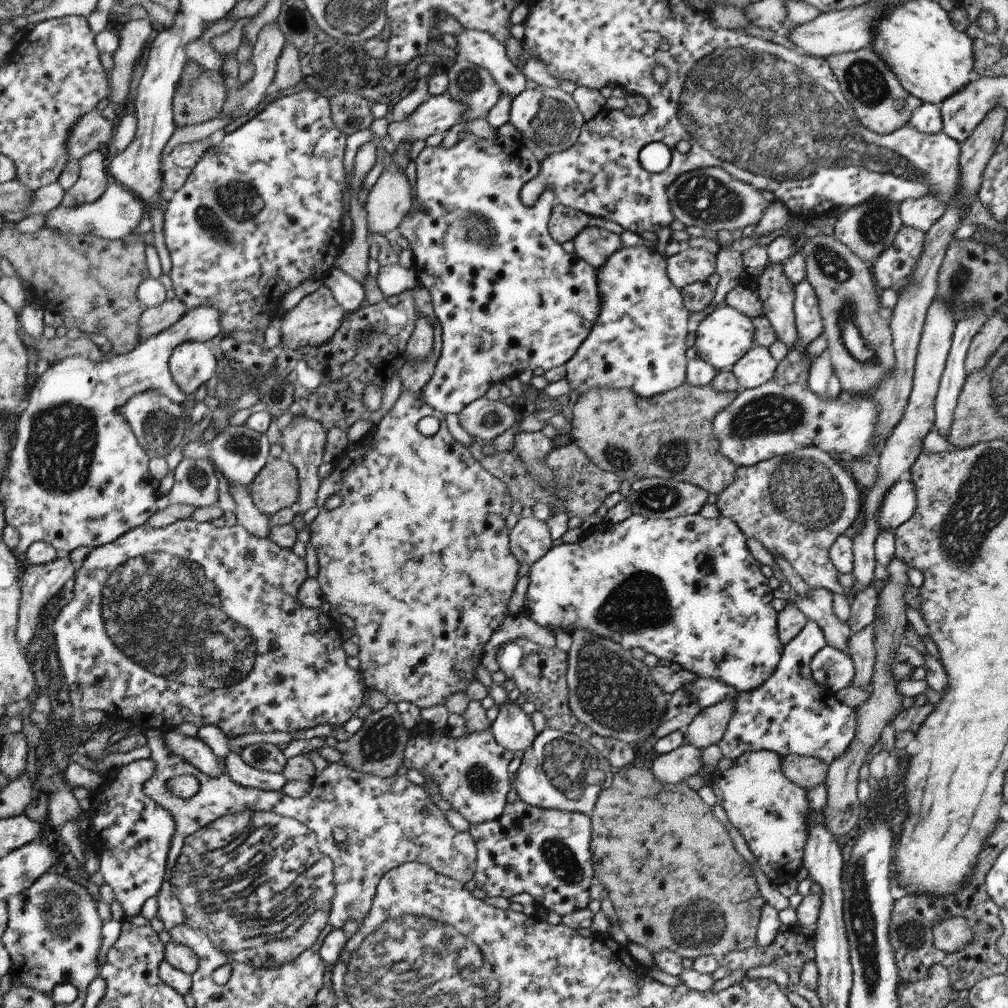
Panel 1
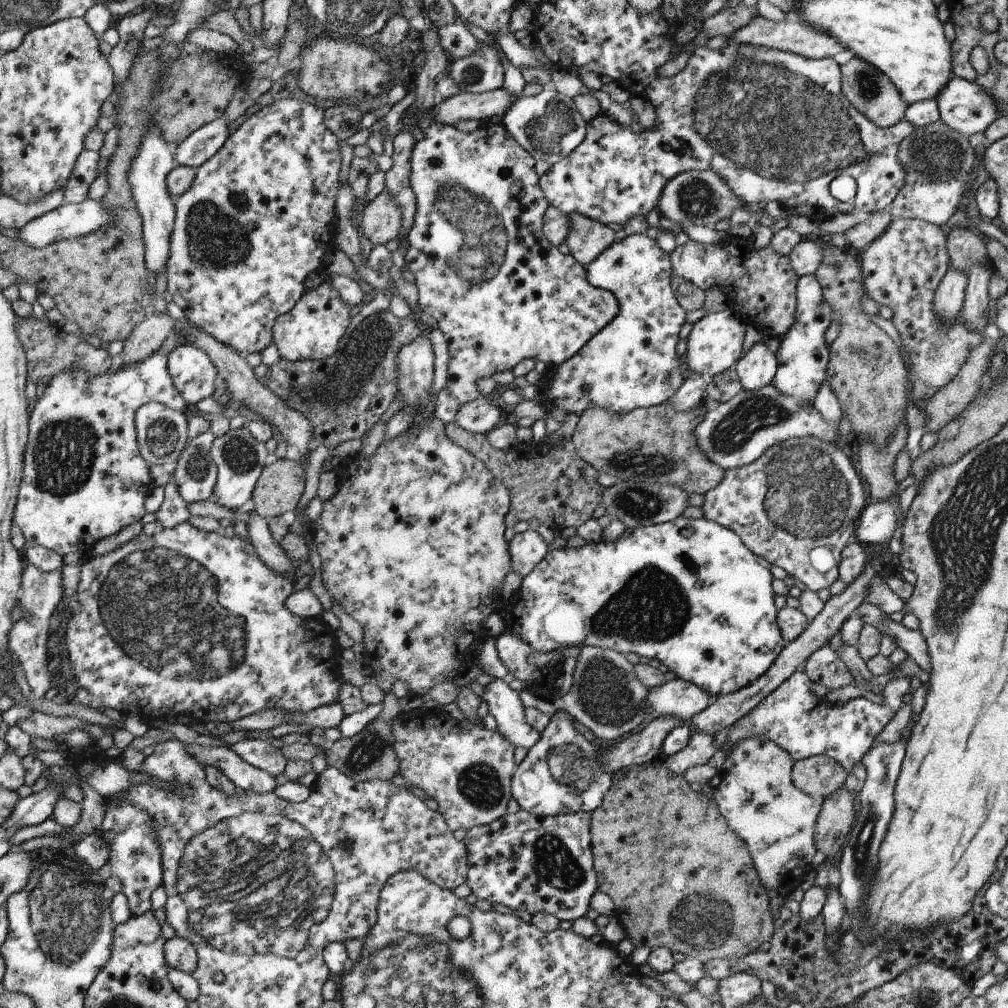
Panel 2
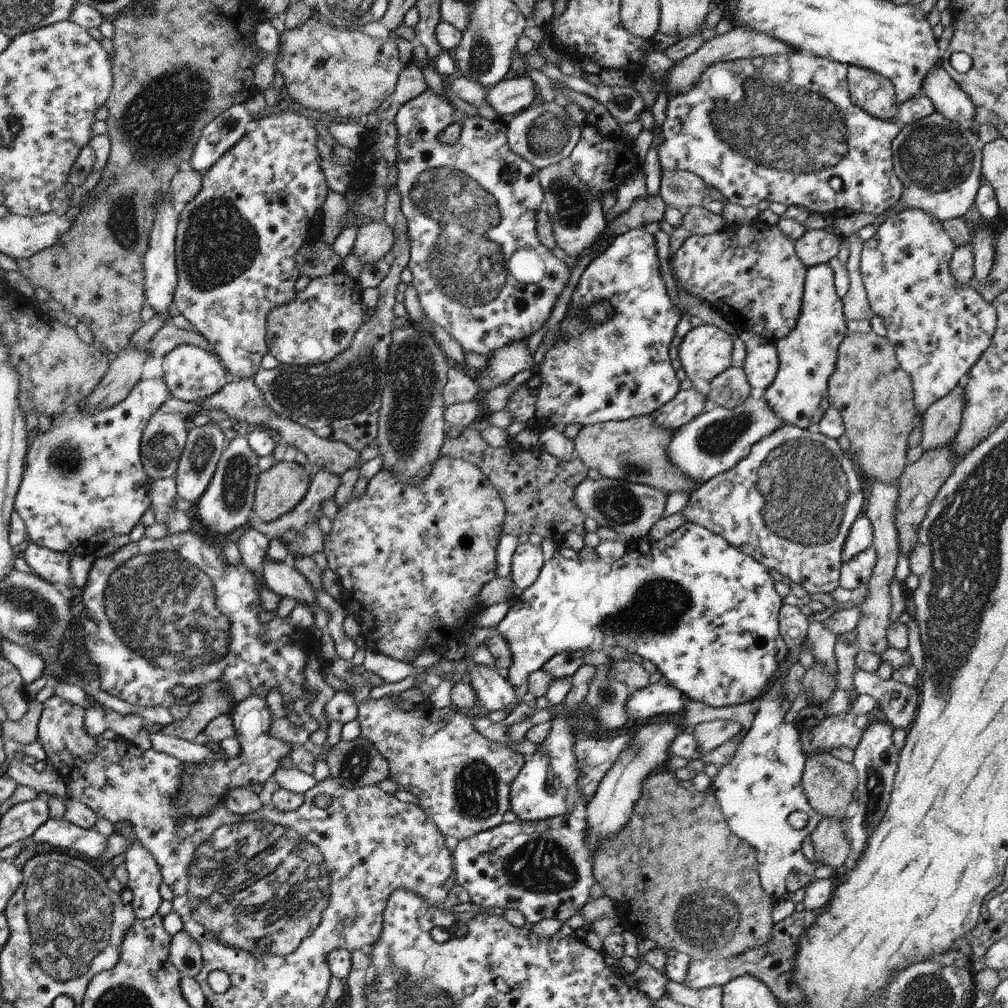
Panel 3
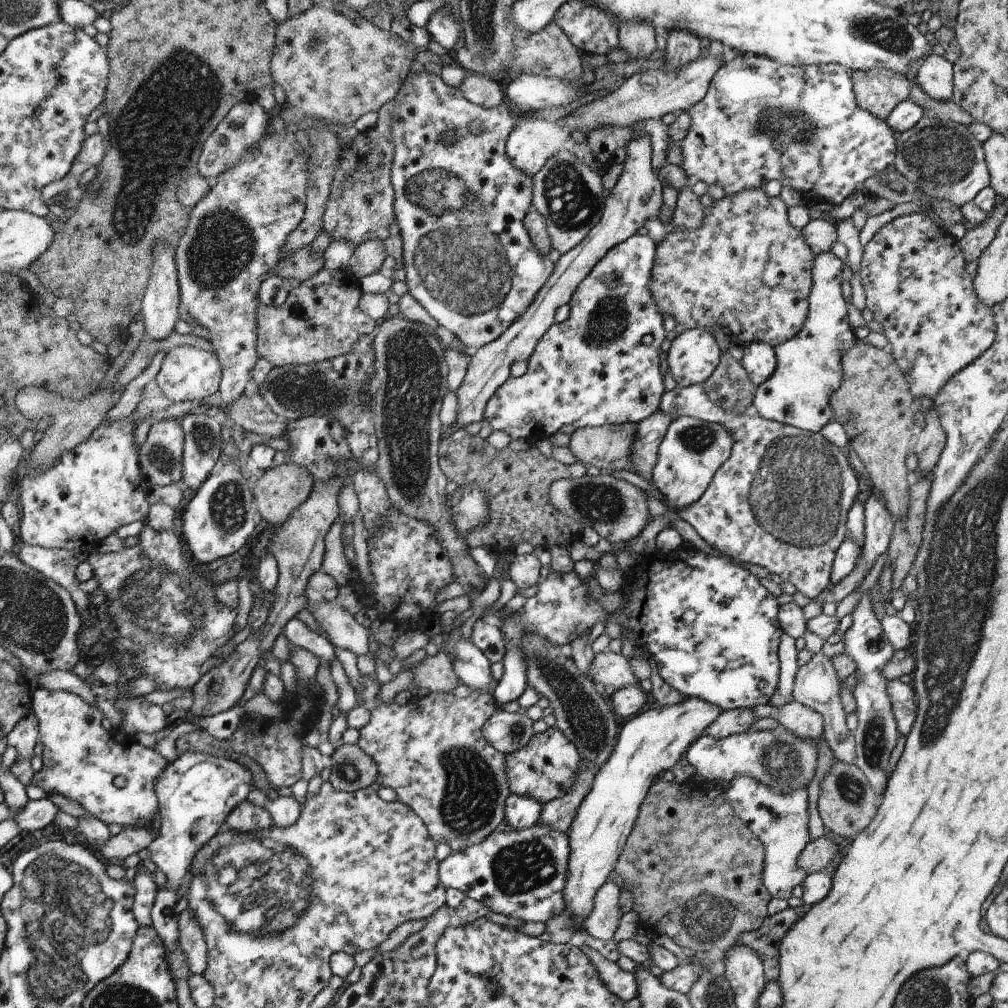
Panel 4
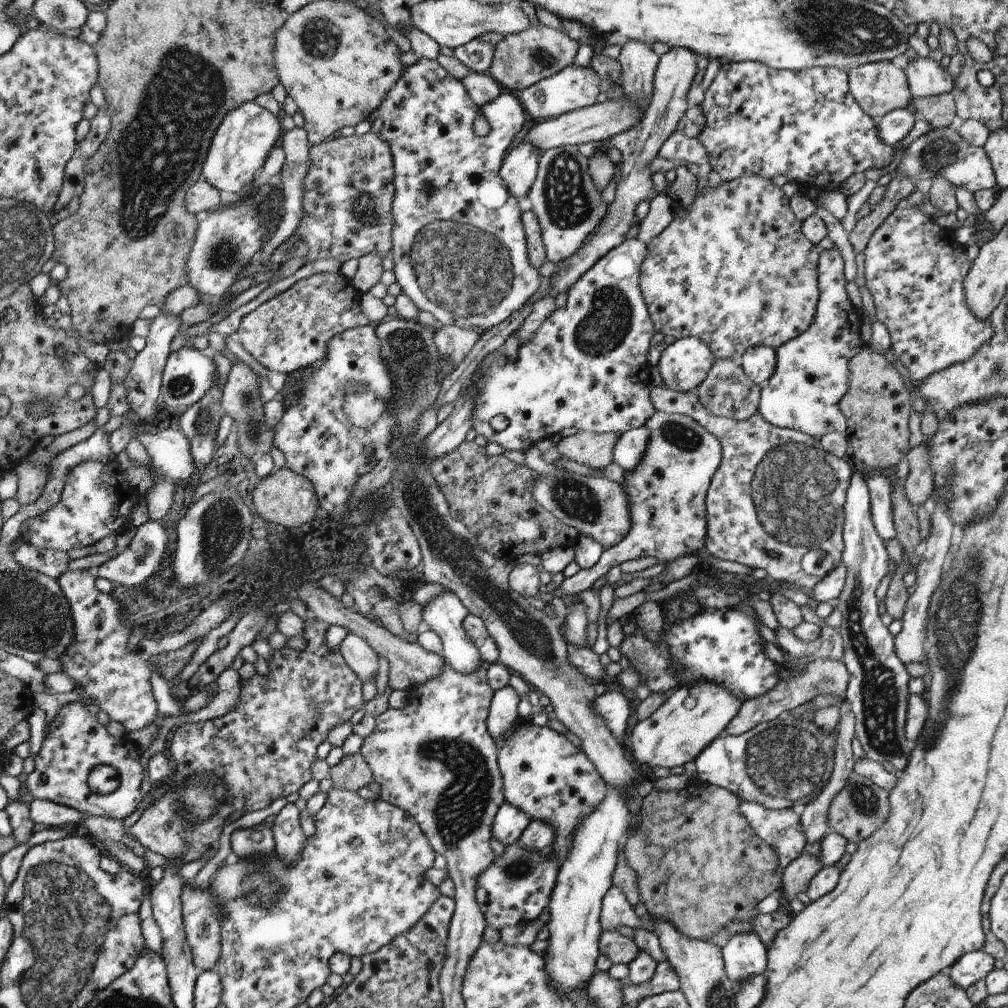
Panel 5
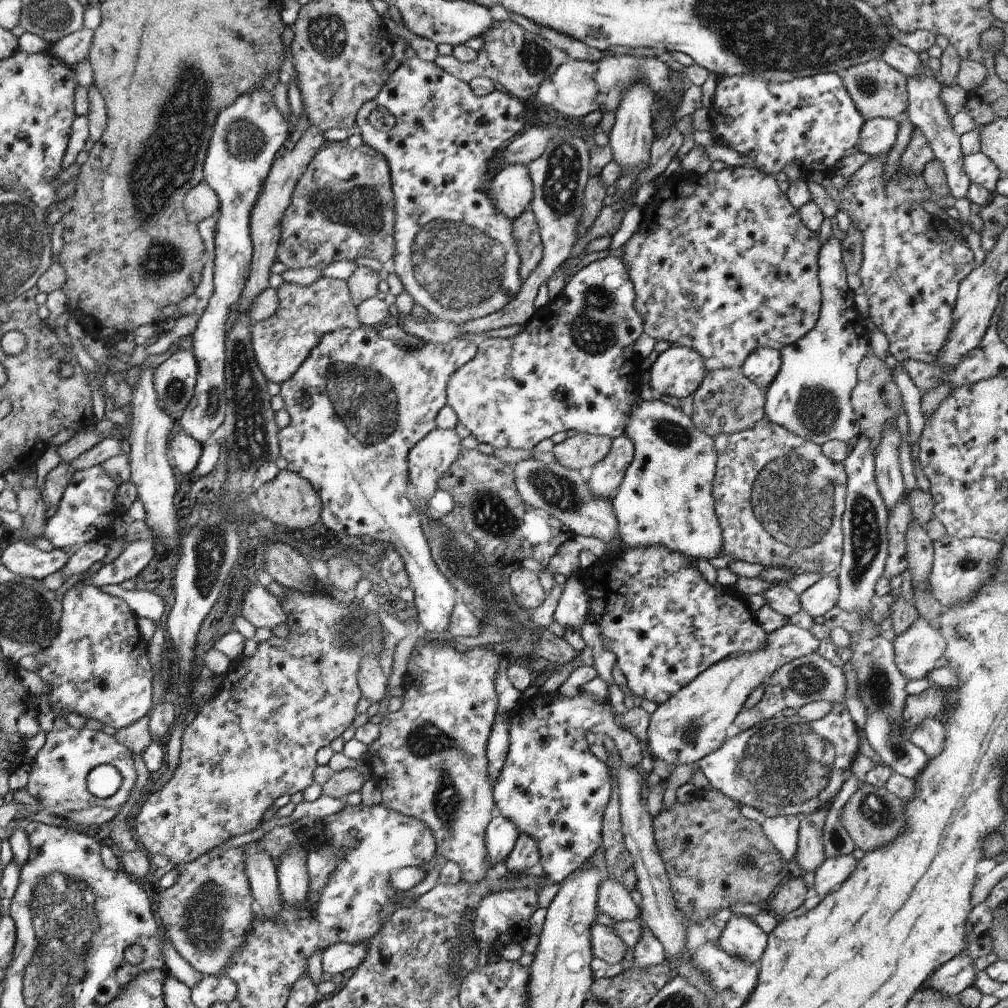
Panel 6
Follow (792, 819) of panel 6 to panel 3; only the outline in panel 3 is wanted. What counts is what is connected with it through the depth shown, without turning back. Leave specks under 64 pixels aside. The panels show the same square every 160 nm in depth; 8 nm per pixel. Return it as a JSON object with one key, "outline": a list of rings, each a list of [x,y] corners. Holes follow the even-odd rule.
{"outline":[[[789,668],[757,701],[759,709],[750,728],[738,744],[734,757],[719,767],[711,785],[730,830],[756,849],[762,888],[775,902],[790,898],[790,894],[815,879],[817,867],[802,853],[802,842],[823,818],[810,806],[801,783],[805,754],[799,730],[795,723],[784,722],[795,698],[794,694],[784,691],[788,672]],[[795,810],[808,814],[808,823],[803,829],[796,830],[788,823],[788,816]]]}

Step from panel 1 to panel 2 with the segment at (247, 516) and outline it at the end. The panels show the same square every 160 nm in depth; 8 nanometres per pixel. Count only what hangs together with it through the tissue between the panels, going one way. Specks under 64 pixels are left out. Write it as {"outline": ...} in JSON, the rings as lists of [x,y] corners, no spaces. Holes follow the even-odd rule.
{"outline":[[[256,512],[250,513],[251,518],[247,523],[247,529],[251,544],[256,549],[257,555],[275,573],[279,575],[292,573],[297,565],[287,556],[277,540],[274,540],[268,520],[265,520]]]}

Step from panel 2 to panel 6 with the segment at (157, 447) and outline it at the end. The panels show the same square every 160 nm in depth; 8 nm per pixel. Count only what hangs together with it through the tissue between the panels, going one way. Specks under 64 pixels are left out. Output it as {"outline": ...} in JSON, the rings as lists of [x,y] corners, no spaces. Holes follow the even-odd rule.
{"outline":[[[182,430],[169,441],[167,454],[174,471],[188,474],[196,468],[202,456],[202,444],[198,439]]]}

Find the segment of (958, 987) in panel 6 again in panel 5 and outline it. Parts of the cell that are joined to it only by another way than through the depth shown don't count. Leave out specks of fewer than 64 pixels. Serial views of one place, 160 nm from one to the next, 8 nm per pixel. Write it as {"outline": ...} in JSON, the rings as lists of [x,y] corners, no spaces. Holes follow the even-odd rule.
{"outline":[[[982,950],[961,956],[948,970],[950,978],[965,991],[994,969],[995,958]]]}

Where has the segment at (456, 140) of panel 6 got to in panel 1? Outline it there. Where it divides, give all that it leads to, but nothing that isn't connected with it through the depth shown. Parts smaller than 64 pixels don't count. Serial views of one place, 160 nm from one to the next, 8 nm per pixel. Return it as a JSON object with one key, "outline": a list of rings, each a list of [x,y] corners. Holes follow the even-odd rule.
{"outline":[[[467,133],[456,140],[457,143],[450,148],[444,148],[441,145],[425,146],[415,158],[417,168],[416,194],[418,202],[422,204],[422,210],[414,212],[412,216],[406,215],[397,228],[398,232],[409,242],[419,284],[430,292],[432,306],[436,318],[440,321],[440,328],[442,328],[442,350],[434,374],[422,389],[424,389],[425,403],[446,415],[448,413],[459,414],[477,398],[484,397],[486,391],[493,384],[503,384],[504,380],[516,377],[524,370],[533,370],[540,366],[542,370],[546,371],[568,363],[580,350],[581,344],[589,338],[601,316],[603,304],[600,282],[597,280],[597,269],[578,257],[576,253],[566,254],[560,243],[557,243],[551,234],[548,234],[548,218],[550,218],[552,206],[556,204],[554,193],[544,191],[533,205],[526,205],[522,201],[523,188],[536,178],[536,174],[540,170],[538,160],[532,154],[530,154],[530,160],[522,160],[517,152],[519,143],[512,138],[504,139],[500,136],[481,138]]]}

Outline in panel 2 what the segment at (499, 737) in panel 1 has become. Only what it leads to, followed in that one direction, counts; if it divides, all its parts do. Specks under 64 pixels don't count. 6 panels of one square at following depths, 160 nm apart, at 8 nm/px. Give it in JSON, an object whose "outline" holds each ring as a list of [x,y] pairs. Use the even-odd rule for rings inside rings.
{"outline":[[[493,679],[484,688],[480,697],[488,704],[489,714],[497,722],[497,731],[514,745],[532,748],[541,733],[525,721],[525,707],[519,692],[512,690],[506,679]]]}

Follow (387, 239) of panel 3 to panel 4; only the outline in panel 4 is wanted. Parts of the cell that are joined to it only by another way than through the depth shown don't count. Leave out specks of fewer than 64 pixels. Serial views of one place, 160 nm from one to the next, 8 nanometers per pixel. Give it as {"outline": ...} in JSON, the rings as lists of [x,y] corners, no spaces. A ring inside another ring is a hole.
{"outline":[[[380,239],[367,240],[353,250],[352,272],[361,279],[384,270],[382,263],[387,256],[386,242]]]}

